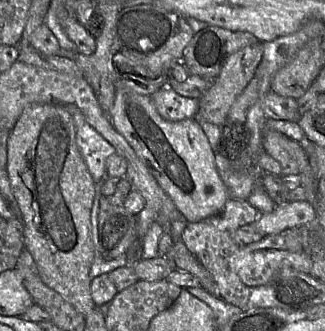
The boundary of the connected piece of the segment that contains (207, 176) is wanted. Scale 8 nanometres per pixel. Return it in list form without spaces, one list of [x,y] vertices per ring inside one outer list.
[[[119,89],[109,117],[188,222],[199,222],[223,210],[231,197],[218,172],[215,152],[195,118],[168,121],[159,114],[152,95]]]

